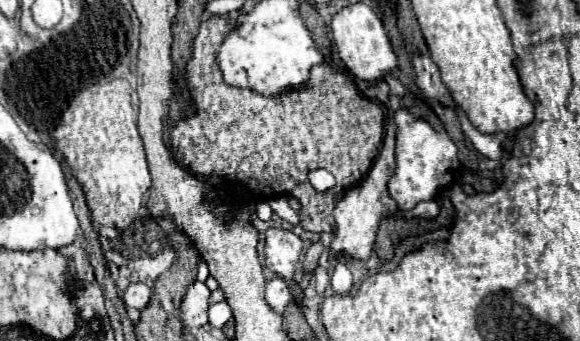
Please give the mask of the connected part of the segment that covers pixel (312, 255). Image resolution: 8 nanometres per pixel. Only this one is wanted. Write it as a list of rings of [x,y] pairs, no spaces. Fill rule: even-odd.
[[[317,241],[317,243],[311,243],[305,251],[305,261],[303,261],[303,273],[311,273],[317,263],[319,263],[319,257],[323,253],[323,245]]]

